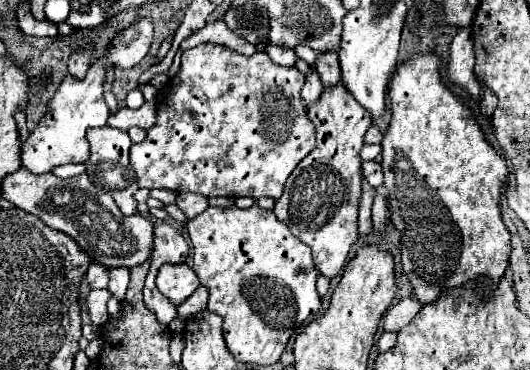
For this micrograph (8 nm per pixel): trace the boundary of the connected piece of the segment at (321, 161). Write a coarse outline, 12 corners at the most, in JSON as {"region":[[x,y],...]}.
{"region":[[342,83],[308,107],[316,149],[276,217],[332,279],[358,239],[360,155],[372,117]]}

